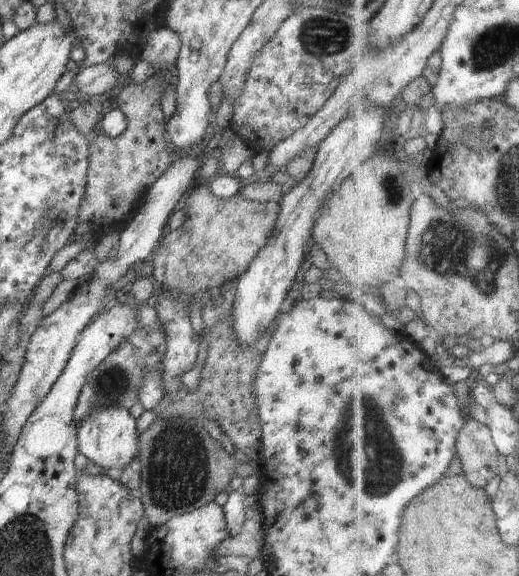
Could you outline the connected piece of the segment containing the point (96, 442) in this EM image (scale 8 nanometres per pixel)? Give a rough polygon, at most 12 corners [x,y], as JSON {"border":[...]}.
{"border":[[111,406],[76,429],[78,453],[101,469],[138,455],[135,418]]}

